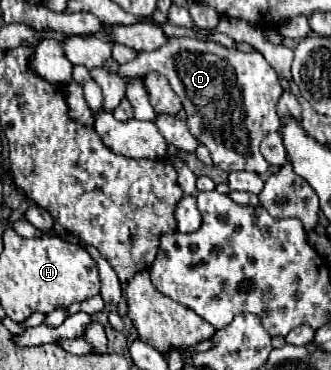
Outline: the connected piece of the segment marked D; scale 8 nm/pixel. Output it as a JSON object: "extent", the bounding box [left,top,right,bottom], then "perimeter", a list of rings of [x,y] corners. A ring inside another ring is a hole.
{"extent":[119,36,283,174],"perimeter":[[[169,36],[161,48],[139,52],[137,58],[119,68],[119,76],[125,82],[135,76],[143,78],[149,72],[159,72],[169,80],[189,116],[187,126],[191,134],[211,150],[213,164],[217,168],[225,172],[247,170],[257,174],[265,174],[269,170],[267,160],[259,152],[259,144],[267,132],[281,128],[275,104],[283,88],[277,72],[261,52],[245,54],[209,40]]]}

